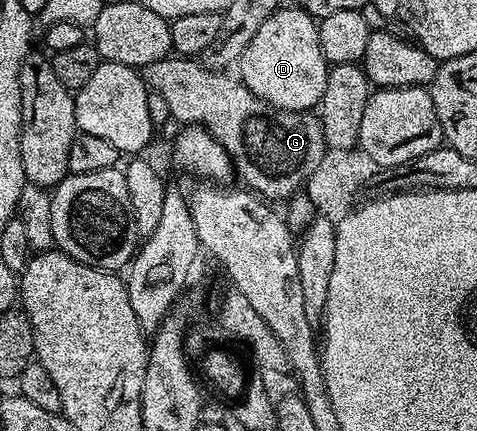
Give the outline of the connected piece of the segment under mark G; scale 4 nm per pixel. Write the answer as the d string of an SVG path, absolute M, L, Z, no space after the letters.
M192 57L159 59L143 67L142 74L148 90L158 93L158 97L166 100L169 116L173 120L177 119L180 125L199 125L211 131L216 136L216 140L224 146L228 156L232 158L235 174L244 178L243 186L265 200L291 199L307 184L316 168L325 162L324 126L315 114L283 111L273 107L253 93L235 74L211 71Z

